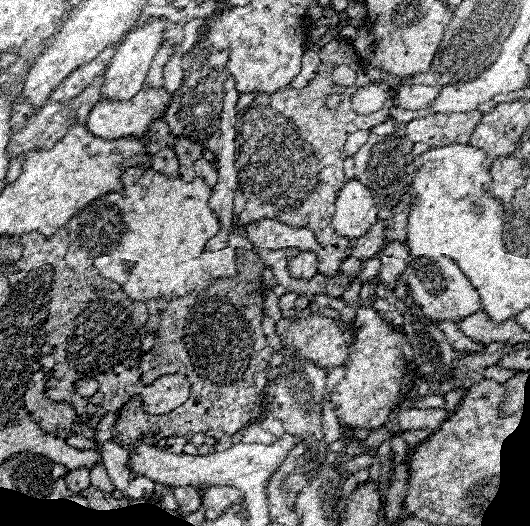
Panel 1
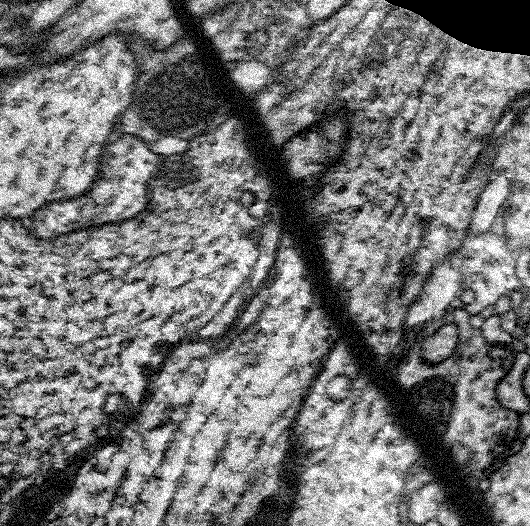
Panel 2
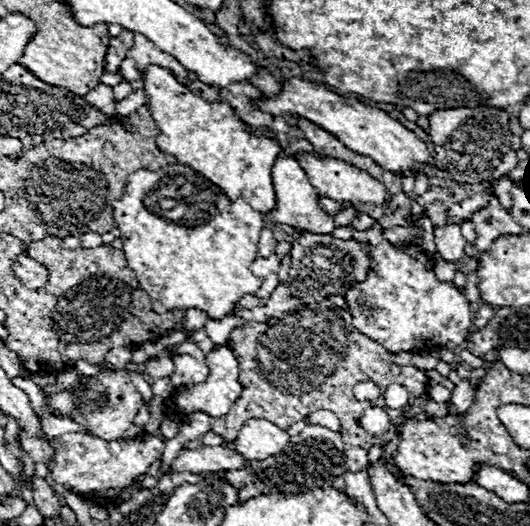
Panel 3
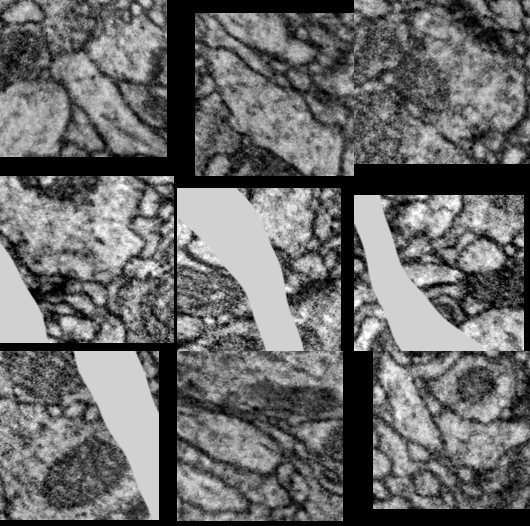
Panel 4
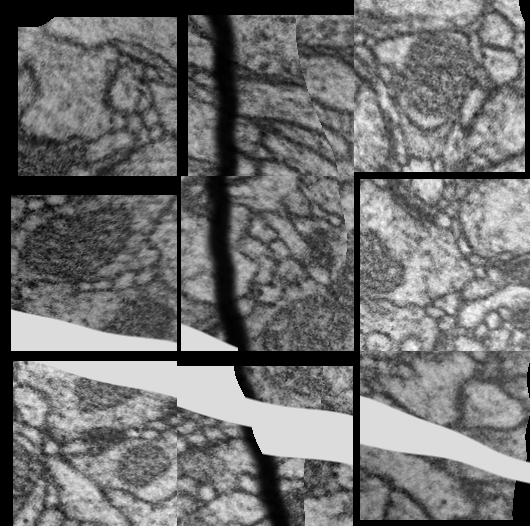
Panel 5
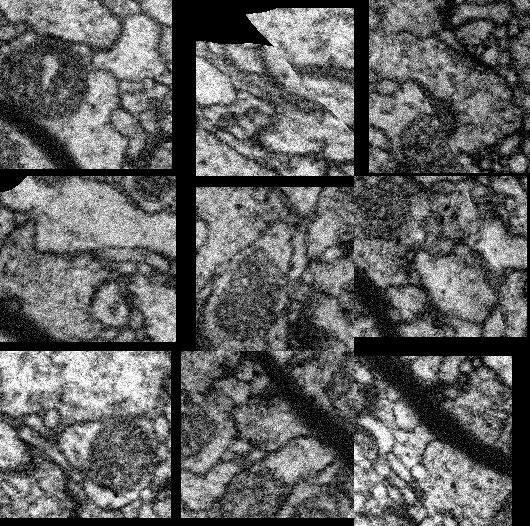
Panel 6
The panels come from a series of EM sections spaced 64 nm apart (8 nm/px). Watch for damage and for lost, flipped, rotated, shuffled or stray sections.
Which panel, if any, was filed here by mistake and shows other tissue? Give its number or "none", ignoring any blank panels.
2

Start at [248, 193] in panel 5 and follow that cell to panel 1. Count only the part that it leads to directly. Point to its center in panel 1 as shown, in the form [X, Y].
[113, 118]

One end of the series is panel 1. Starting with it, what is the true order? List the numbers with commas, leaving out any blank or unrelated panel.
1, 3, 4, 5, 6

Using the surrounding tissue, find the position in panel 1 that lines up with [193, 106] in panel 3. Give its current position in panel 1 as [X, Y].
[15, 198]

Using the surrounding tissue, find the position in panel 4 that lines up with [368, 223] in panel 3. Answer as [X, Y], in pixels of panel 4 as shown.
[430, 2]

